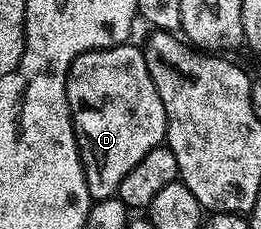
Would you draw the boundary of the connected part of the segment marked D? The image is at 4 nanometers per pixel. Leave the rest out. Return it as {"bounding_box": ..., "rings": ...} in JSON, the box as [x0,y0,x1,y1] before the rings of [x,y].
{"bounding_box":[67,42,166,202],"rings":[[[128,42],[112,48],[98,48],[92,52],[81,54],[71,63],[71,71],[67,73],[67,97],[69,98],[71,120],[75,123],[79,157],[83,163],[83,173],[85,174],[85,182],[89,186],[89,194],[92,201],[95,202],[112,199],[118,193],[121,178],[125,178],[125,174],[129,174],[129,170],[133,170],[133,166],[137,166],[137,162],[141,162],[141,158],[145,158],[145,154],[149,154],[149,150],[160,147],[166,137],[165,106],[161,106],[161,94],[157,94],[157,86],[153,86],[153,78],[149,78],[149,66],[143,57],[142,47],[136,46],[134,48],[133,45],[134,43]]]}

